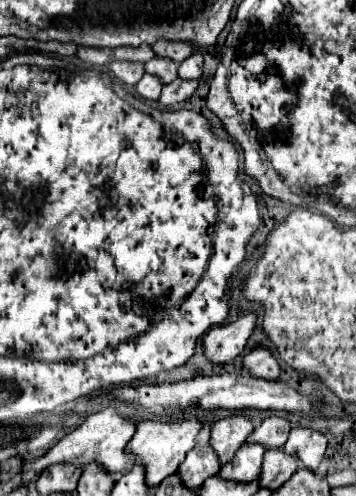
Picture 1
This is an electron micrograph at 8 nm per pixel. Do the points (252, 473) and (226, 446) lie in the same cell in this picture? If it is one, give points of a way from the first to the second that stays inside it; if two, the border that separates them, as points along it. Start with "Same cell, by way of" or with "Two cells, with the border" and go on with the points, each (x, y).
Two cells, with the border (221, 467), (224, 467), (230, 460), (232, 460), (232, 458), (236, 455), (236, 452), (239, 451), (239, 449), (245, 443)

